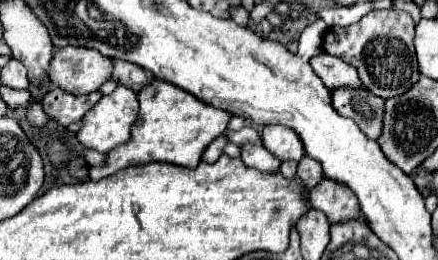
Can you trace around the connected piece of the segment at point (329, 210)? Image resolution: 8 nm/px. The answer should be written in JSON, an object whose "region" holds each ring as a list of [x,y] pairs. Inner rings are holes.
{"region":[[[326,178],[310,190],[310,204],[316,210],[324,212],[330,224],[356,220],[360,216],[360,208],[354,192],[350,192],[350,188],[346,188],[344,184]]]}

